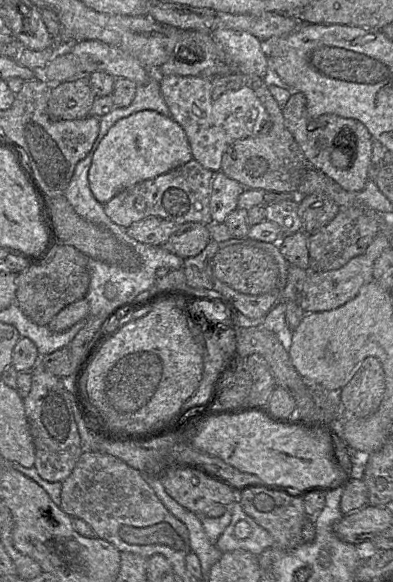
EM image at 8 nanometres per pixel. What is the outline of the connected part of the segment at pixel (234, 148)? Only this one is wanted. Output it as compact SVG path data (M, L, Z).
M239 72L212 78L213 99L217 99L225 92L247 86L254 91L270 118L270 124L266 121L263 129L266 133L237 140L226 149L222 156L220 171L245 189L294 193L297 192L309 165L297 142L285 126L282 109L267 88L268 79L268 77L245 75Z

